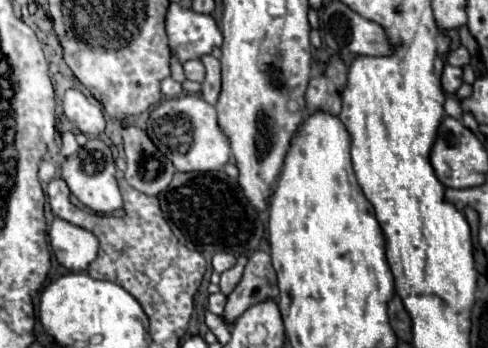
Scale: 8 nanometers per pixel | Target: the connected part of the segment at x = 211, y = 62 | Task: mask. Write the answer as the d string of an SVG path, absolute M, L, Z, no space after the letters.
M202 56L200 58L204 68L206 68L206 80L202 82L202 98L208 104L216 104L218 96L220 96L220 62L214 56Z

